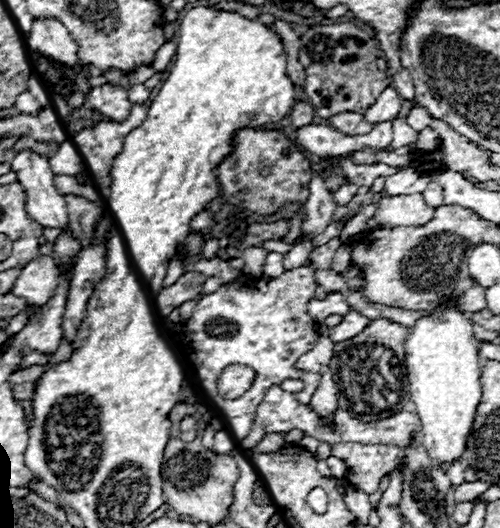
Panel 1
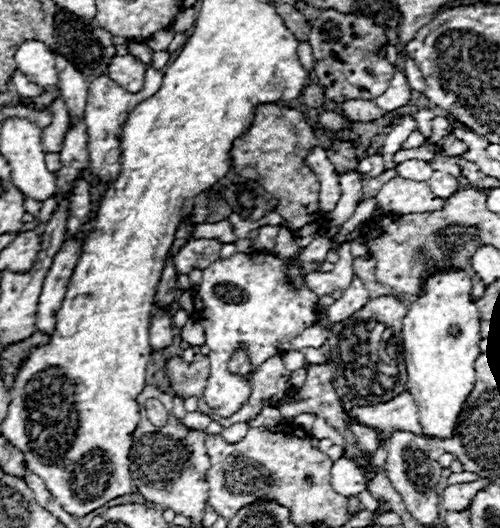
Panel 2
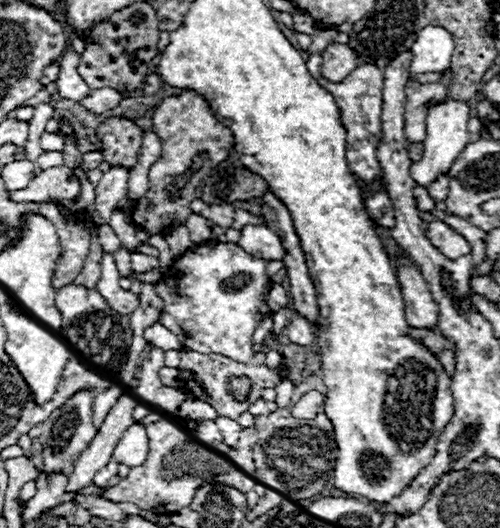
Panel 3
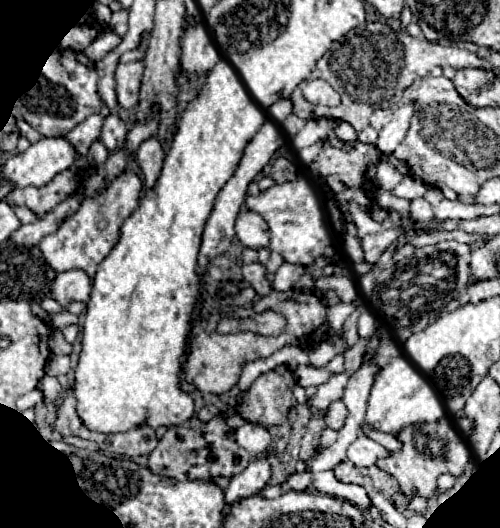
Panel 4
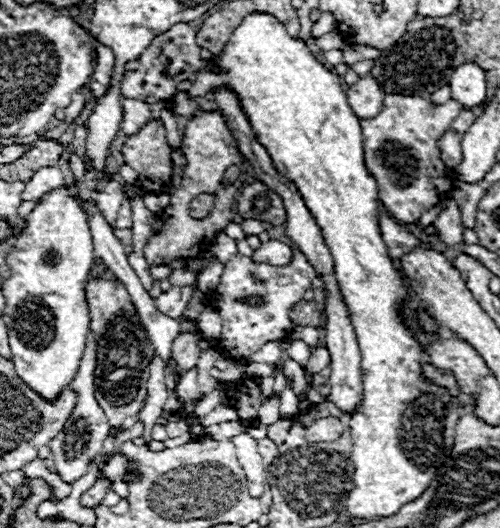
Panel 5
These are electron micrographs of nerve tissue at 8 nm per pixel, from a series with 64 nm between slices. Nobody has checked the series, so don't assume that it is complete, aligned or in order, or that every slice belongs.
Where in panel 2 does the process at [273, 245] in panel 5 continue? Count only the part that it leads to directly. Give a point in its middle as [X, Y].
[201, 253]

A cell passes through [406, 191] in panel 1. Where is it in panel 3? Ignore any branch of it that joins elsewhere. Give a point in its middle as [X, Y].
[47, 160]

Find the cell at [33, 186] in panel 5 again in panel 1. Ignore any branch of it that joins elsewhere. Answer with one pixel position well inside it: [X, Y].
[433, 195]

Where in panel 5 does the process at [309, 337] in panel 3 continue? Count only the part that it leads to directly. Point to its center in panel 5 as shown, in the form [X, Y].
[318, 361]

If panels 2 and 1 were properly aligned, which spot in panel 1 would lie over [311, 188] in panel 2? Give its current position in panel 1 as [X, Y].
[301, 209]

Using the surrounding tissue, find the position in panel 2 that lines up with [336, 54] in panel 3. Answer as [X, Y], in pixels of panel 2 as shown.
[131, 67]

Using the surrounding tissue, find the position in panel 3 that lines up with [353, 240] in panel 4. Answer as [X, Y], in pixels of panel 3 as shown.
[173, 342]

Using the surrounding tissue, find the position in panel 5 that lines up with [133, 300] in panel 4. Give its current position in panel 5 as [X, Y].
[315, 128]

